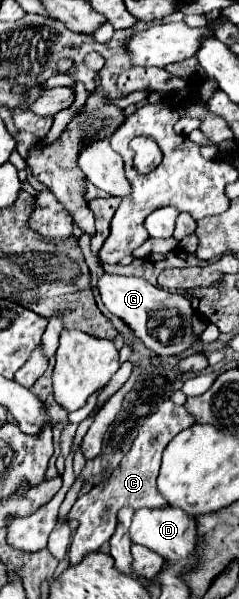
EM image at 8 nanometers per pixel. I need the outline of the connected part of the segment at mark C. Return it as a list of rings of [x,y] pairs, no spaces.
[[[164,401],[158,407],[158,411],[146,419],[138,437],[133,441],[132,449],[126,453],[120,467],[110,475],[110,479],[92,487],[84,497],[80,497],[74,503],[74,507],[70,511],[70,519],[78,519],[80,527],[76,529],[76,535],[74,535],[70,551],[68,551],[70,565],[80,563],[84,555],[98,551],[112,537],[112,533],[116,529],[118,509],[122,509],[122,507],[134,507],[134,509],[166,507],[166,499],[156,489],[160,457],[162,457],[162,451],[166,449],[166,445],[170,443],[170,439],[174,439],[180,431],[184,431],[186,427],[194,425],[194,423],[196,423],[194,415],[190,415],[184,407],[174,405],[172,401]]]

